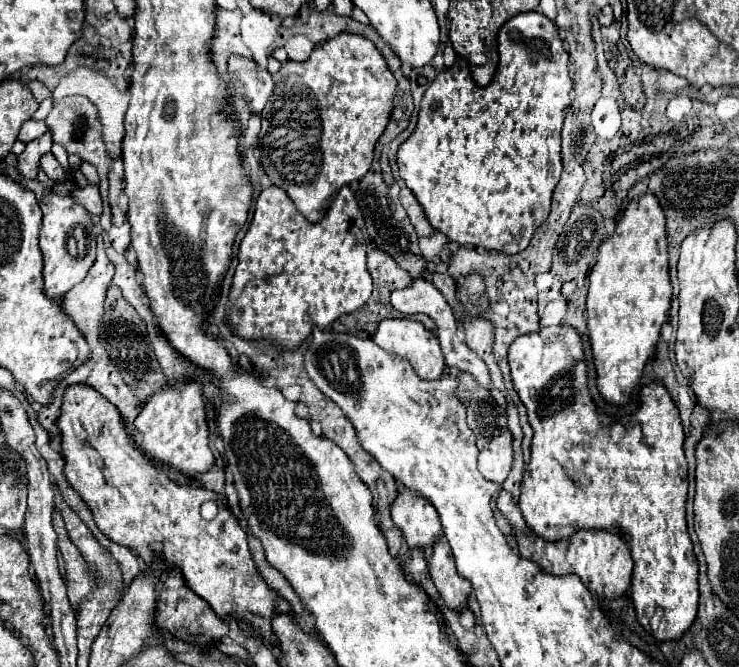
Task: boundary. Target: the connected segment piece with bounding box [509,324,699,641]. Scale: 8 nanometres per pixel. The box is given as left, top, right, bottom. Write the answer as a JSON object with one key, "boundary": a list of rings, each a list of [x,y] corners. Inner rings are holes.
{"boundary":[[[547,326],[541,328],[539,332],[533,334],[523,334],[519,338],[513,340],[513,344],[509,346],[509,366],[511,366],[511,378],[515,384],[515,390],[519,392],[521,402],[527,408],[529,414],[529,422],[533,426],[533,442],[531,442],[531,462],[523,474],[523,484],[521,484],[521,498],[519,498],[519,506],[523,512],[523,518],[527,522],[527,526],[537,532],[539,536],[547,538],[547,540],[563,540],[575,534],[575,530],[579,528],[605,528],[605,526],[617,526],[615,530],[619,530],[631,544],[631,554],[633,554],[633,580],[631,580],[631,598],[633,604],[637,606],[637,618],[641,622],[641,626],[645,630],[649,630],[658,641],[673,641],[679,638],[683,632],[689,630],[691,620],[695,620],[695,608],[697,608],[697,600],[699,600],[699,588],[697,588],[697,560],[693,554],[693,546],[689,540],[689,532],[687,532],[687,520],[685,520],[685,500],[687,500],[687,460],[683,454],[683,426],[681,426],[681,418],[679,418],[679,410],[675,406],[675,402],[671,400],[671,394],[667,392],[667,388],[661,382],[649,382],[641,388],[639,392],[639,408],[631,414],[625,416],[625,420],[621,418],[621,422],[611,422],[609,426],[603,422],[603,414],[597,410],[597,406],[591,400],[589,388],[587,388],[587,362],[585,362],[585,352],[583,352],[583,342],[581,336],[575,328],[571,326]],[[655,608],[663,608],[664,614],[659,628],[653,631],[650,626],[651,616],[655,612]]]}

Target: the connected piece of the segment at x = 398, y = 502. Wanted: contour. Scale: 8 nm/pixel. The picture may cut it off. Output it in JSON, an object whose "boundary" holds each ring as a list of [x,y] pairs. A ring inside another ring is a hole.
{"boundary":[[[409,488],[397,492],[395,502],[391,504],[391,516],[411,548],[431,546],[441,536],[439,514],[433,504]]]}

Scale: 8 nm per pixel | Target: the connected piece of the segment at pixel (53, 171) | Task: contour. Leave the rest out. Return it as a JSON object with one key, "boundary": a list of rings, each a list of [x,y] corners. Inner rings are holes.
{"boundary":[[[47,152],[43,158],[41,158],[41,168],[45,170],[45,174],[51,178],[51,180],[55,180],[55,182],[65,182],[69,176],[67,176],[67,172],[61,168],[61,164],[57,162],[57,158],[51,154],[51,152]]]}

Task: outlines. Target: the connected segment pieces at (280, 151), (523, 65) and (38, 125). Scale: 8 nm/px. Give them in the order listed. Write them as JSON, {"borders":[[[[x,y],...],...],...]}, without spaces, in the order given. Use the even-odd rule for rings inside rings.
{"borders":[[[[339,34],[327,40],[321,48],[315,48],[311,58],[297,64],[287,60],[273,76],[275,94],[265,104],[259,132],[259,160],[271,182],[283,188],[295,202],[297,210],[311,222],[319,222],[327,214],[327,204],[343,186],[361,180],[373,162],[373,150],[389,124],[395,108],[397,80],[387,68],[385,58],[375,44],[359,34]]],[[[523,12],[519,16],[513,16],[511,20],[507,20],[507,24],[503,24],[503,28],[499,30],[499,66],[497,72],[491,80],[489,86],[479,86],[475,84],[475,80],[471,78],[469,72],[469,64],[463,58],[457,58],[455,64],[447,70],[443,70],[433,84],[427,88],[427,92],[423,94],[421,100],[421,108],[419,108],[419,122],[415,132],[409,136],[409,140],[405,140],[399,146],[397,152],[397,164],[399,164],[399,176],[405,180],[405,186],[413,192],[415,200],[419,202],[419,206],[423,208],[429,224],[443,232],[449,240],[457,242],[459,246],[481,246],[485,250],[495,250],[495,252],[503,252],[503,254],[517,254],[523,248],[527,248],[535,228],[547,218],[549,214],[549,206],[551,206],[551,194],[555,184],[559,182],[561,176],[561,126],[563,126],[563,118],[567,114],[567,108],[571,106],[571,98],[569,92],[573,88],[573,80],[569,76],[569,56],[567,50],[563,46],[563,40],[559,38],[557,26],[543,14],[539,12]]],[[[31,118],[31,120],[27,120],[27,122],[21,126],[19,140],[21,140],[21,142],[31,142],[31,140],[43,136],[45,132],[47,132],[47,124],[45,124],[43,120],[35,120],[35,118]]]]}

